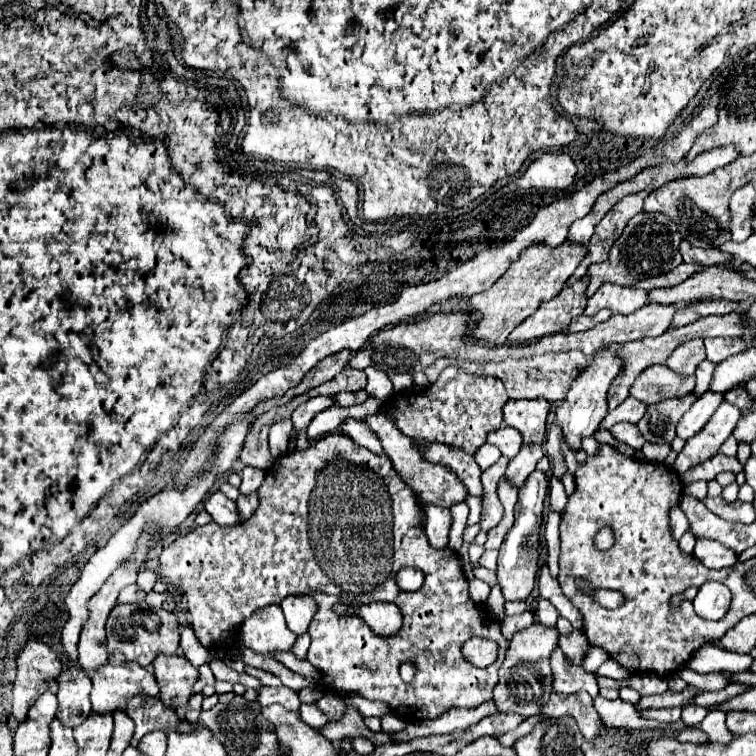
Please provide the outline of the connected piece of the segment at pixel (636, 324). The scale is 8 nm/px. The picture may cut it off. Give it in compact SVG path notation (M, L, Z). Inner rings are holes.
M652 302L652 304L646 304L640 310L632 312L630 316L614 314L606 322L597 324L585 332L578 332L576 334L560 332L560 334L552 334L552 336L546 336L542 340L536 340L536 342L532 342L526 348L526 356L546 354L546 352L558 352L558 350L582 350L584 354L591 356L598 350L610 347L612 344L624 344L624 342L630 342L630 340L646 338L646 336L660 336L670 326L674 312L676 312L676 304L656 304L656 302Z

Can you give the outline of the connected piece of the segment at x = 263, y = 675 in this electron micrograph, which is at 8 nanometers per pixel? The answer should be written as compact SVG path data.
M246 666L246 674L258 678L264 686L280 686L280 680L278 680L274 674L266 672L266 670L258 670L258 668L250 668L250 666Z

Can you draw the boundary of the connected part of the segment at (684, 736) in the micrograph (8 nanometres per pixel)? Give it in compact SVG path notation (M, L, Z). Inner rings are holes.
M690 728L690 730L684 730L684 732L676 734L676 740L680 740L680 742L702 744L702 742L708 742L708 736L706 736L706 732L702 732L700 728Z

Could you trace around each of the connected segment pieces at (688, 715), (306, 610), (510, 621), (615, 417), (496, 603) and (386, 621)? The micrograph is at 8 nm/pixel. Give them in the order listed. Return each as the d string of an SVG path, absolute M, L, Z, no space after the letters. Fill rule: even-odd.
M688 704L688 706L682 708L682 720L684 720L688 726L700 726L700 722L704 720L704 716L706 716L708 712L710 712L708 708Z
M308 596L284 598L284 602L280 606L284 610L288 628L297 636L307 632L309 624L318 609L315 601Z
M524 612L520 616L506 616L502 620L502 634L506 636L506 640L510 640L518 630L528 628L530 624L534 624L534 614L532 612Z
M628 396L618 408L614 408L614 410L608 412L608 416L606 416L604 422L600 424L600 428L610 430L610 428L612 428L614 424L618 424L618 422L634 422L634 424L636 424L636 422L644 416L646 408L648 408L648 406L646 406L644 402Z
M500 584L492 586L490 596L486 600L486 606L488 606L488 610L492 610L492 614L496 616L496 620L504 618L504 596L502 596L502 590L500 590Z
M372 602L372 604L366 604L358 610L350 610L348 606L336 606L338 614L346 614L346 612L356 612L368 626L370 630L376 634L376 636L382 636L382 638L388 638L392 634L396 634L402 626L402 612L396 604L390 604L390 602Z

